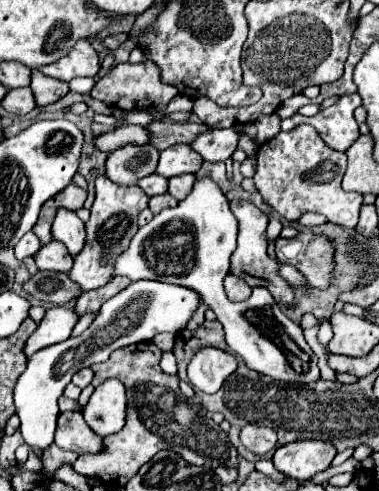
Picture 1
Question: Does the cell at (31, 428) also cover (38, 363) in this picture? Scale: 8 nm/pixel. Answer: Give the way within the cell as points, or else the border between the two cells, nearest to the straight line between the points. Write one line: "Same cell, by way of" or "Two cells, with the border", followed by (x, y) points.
Same cell, by way of (33, 396)

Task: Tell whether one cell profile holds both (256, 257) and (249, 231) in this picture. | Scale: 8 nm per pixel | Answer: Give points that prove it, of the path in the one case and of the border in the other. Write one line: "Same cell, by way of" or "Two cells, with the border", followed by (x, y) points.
Same cell, by way of (255, 244)

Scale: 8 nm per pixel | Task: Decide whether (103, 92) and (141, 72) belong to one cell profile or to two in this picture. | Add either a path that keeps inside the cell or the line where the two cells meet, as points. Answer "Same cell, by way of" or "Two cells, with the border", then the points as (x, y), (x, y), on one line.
Same cell, by way of (119, 78)

